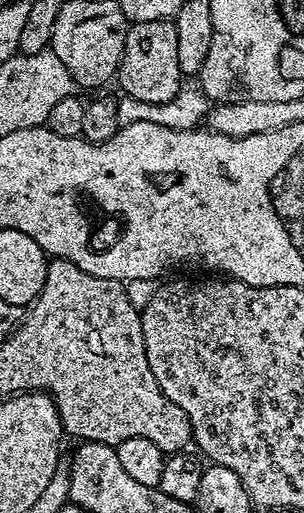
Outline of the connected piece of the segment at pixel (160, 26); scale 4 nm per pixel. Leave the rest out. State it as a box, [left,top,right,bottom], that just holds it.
[118,20,182,104]

